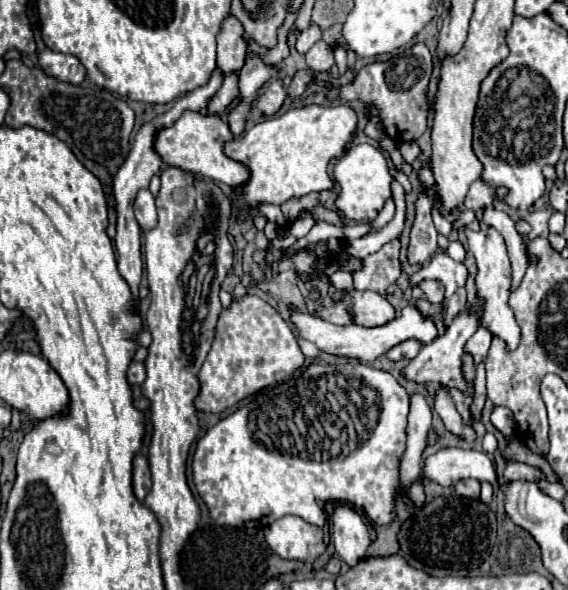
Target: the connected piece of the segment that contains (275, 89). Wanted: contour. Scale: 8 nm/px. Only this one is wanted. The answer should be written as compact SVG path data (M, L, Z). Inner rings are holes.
M275 79L275 81L269 85L267 93L259 99L257 107L259 107L267 117L273 117L273 115L279 111L279 107L283 105L285 97L287 97L287 89L285 89L283 81L281 81L281 79Z

